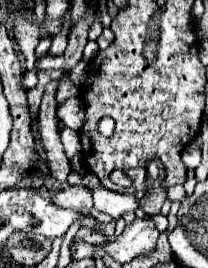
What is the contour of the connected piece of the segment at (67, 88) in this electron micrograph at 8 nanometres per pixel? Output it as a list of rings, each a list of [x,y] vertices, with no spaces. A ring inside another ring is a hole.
[[[64,76],[64,78],[62,78],[62,82],[60,82],[60,88],[58,88],[58,94],[56,94],[58,104],[62,104],[66,98],[70,98],[70,96],[72,96],[72,92],[74,92],[74,84],[70,82],[70,78],[68,78],[68,76]]]

